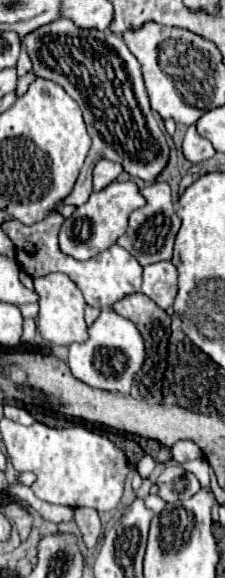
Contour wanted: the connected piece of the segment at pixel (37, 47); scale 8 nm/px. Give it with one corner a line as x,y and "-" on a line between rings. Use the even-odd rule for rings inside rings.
57,19
51,25
43,25
35,29
35,33
21,37
21,45
29,53
33,73
37,77
55,81
77,101
83,111
87,131
93,139
79,179
61,205
77,207
89,199
93,191
89,189
89,175
99,159
121,163
129,175
141,177
143,181
153,181
159,175
159,171
167,165
169,145
149,107
141,65
127,49
119,33
79,29
73,21

